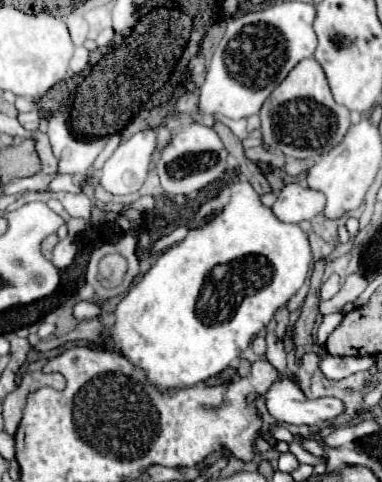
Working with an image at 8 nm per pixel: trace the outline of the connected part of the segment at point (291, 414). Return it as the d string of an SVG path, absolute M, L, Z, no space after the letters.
M293 378L277 380L269 388L265 398L271 416L275 416L279 422L293 426L327 424L345 412L343 402L337 398L305 398Z

